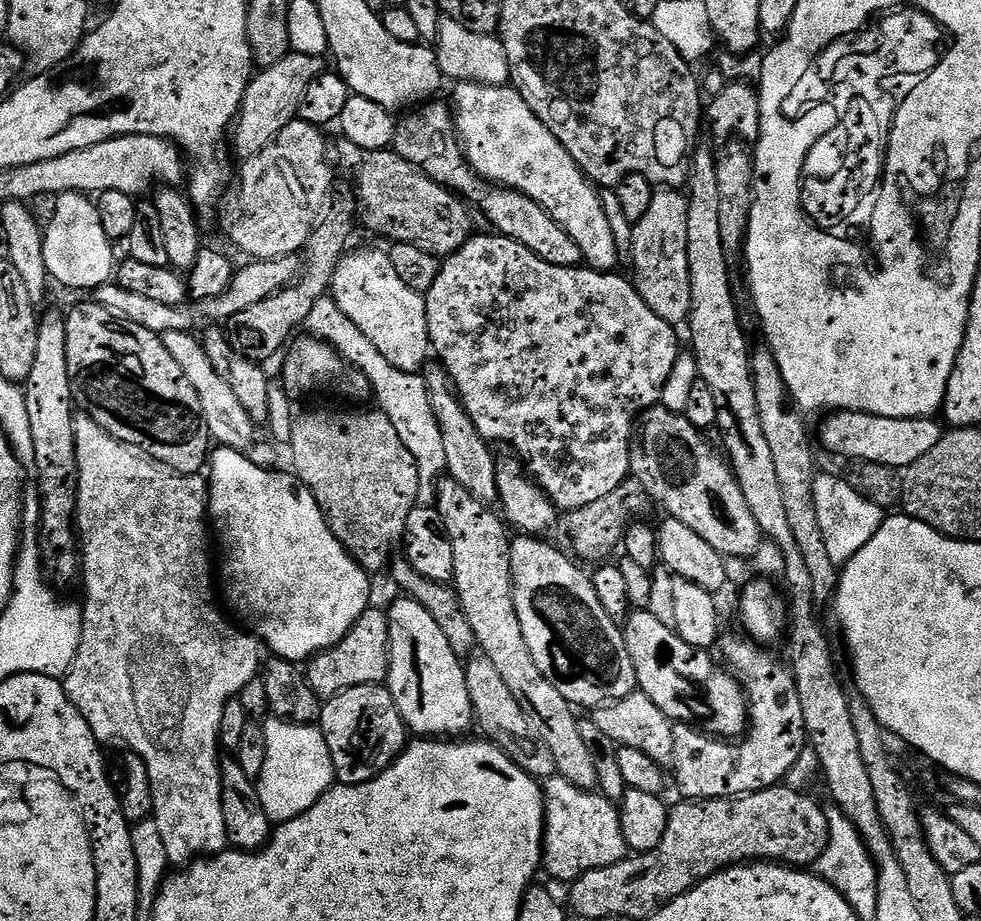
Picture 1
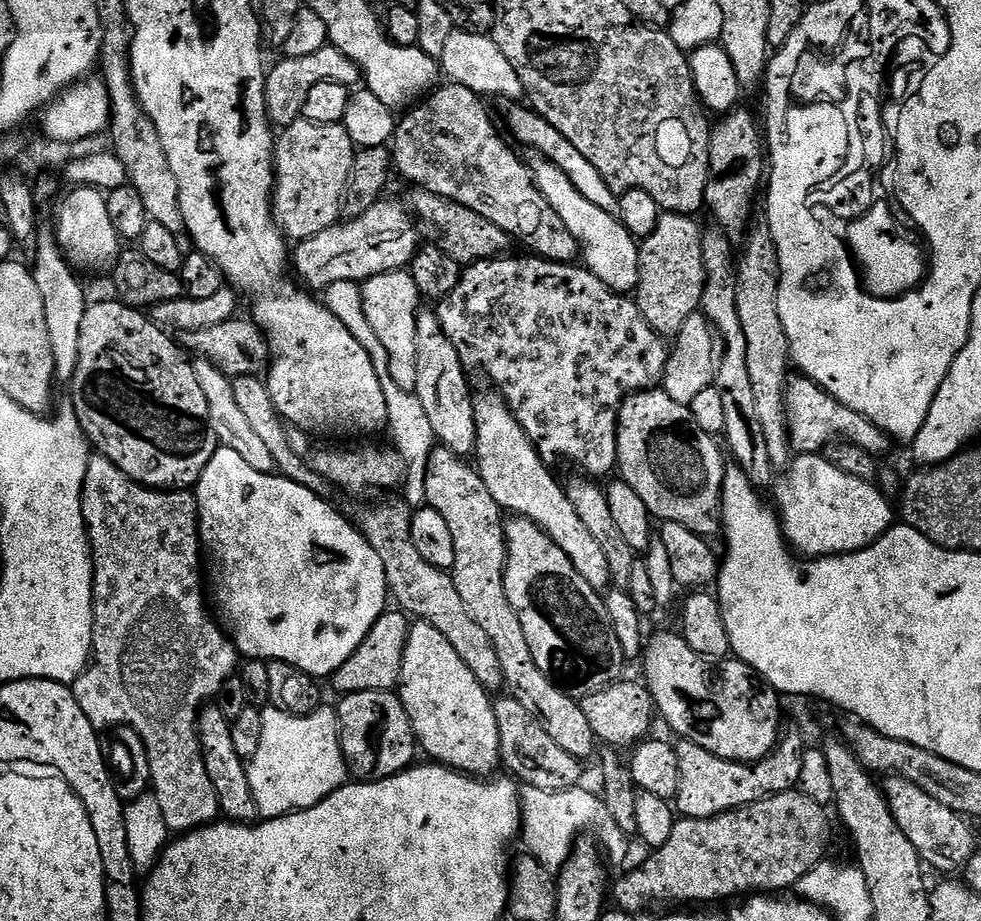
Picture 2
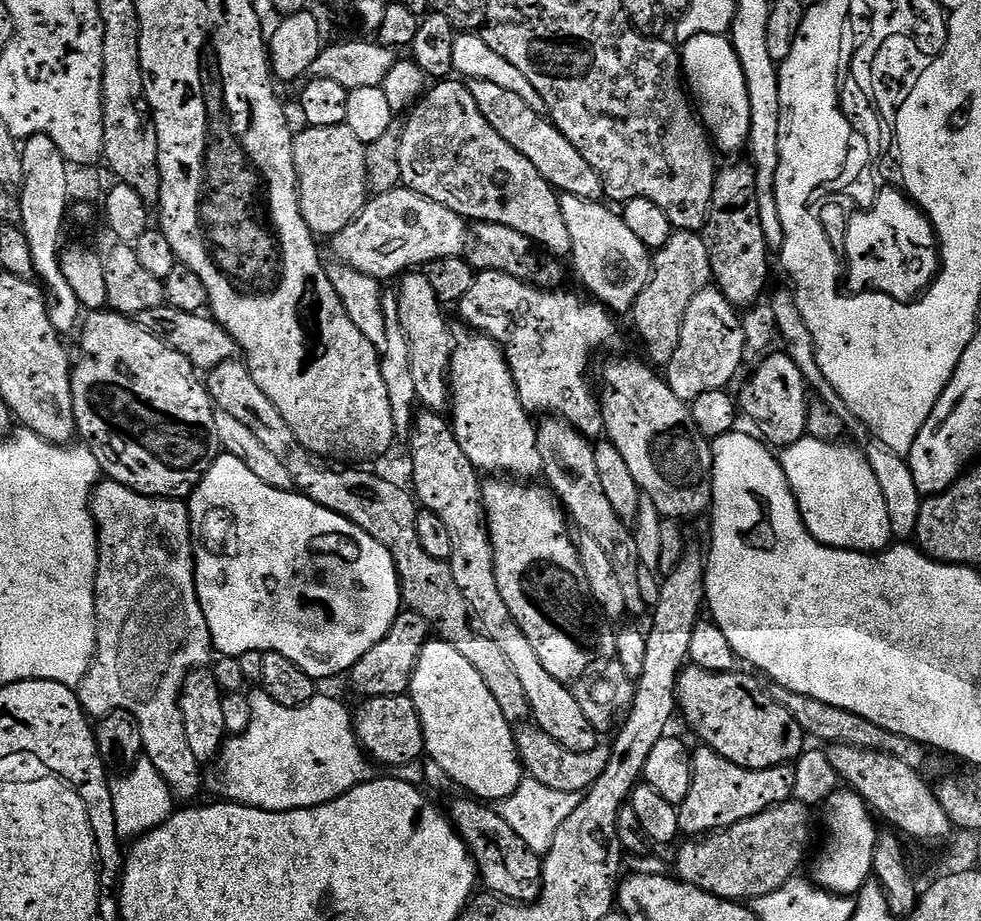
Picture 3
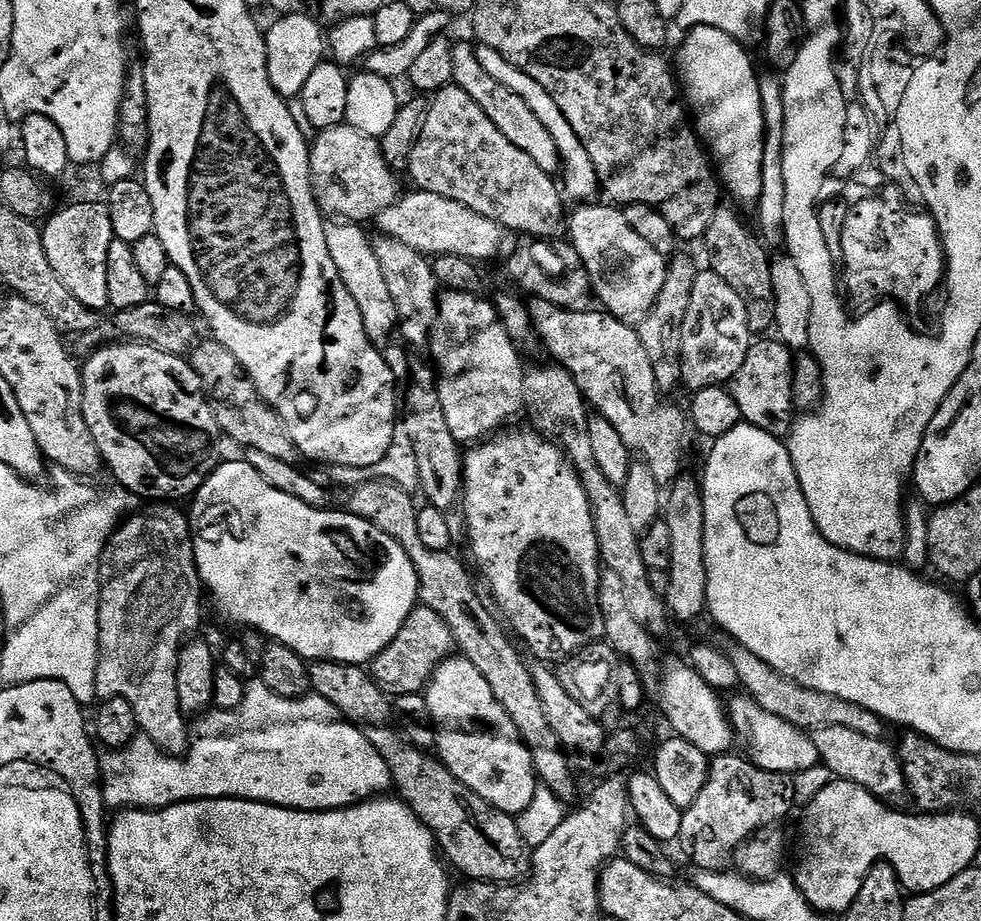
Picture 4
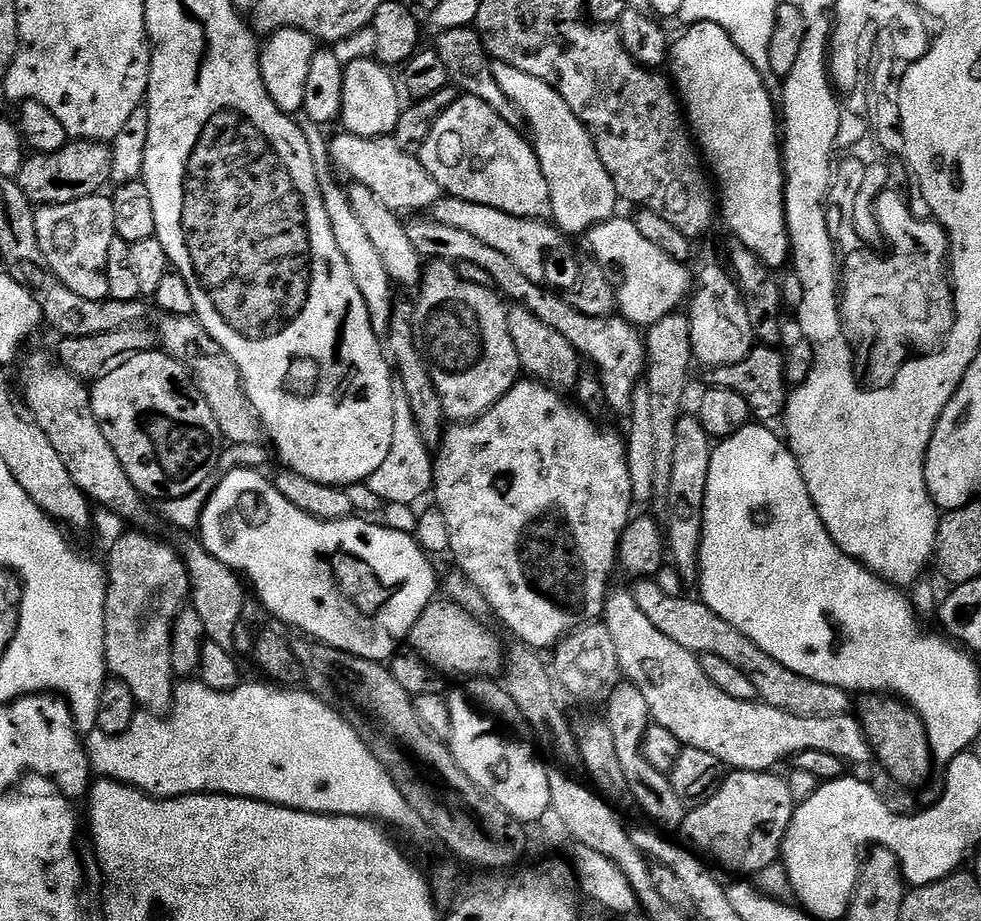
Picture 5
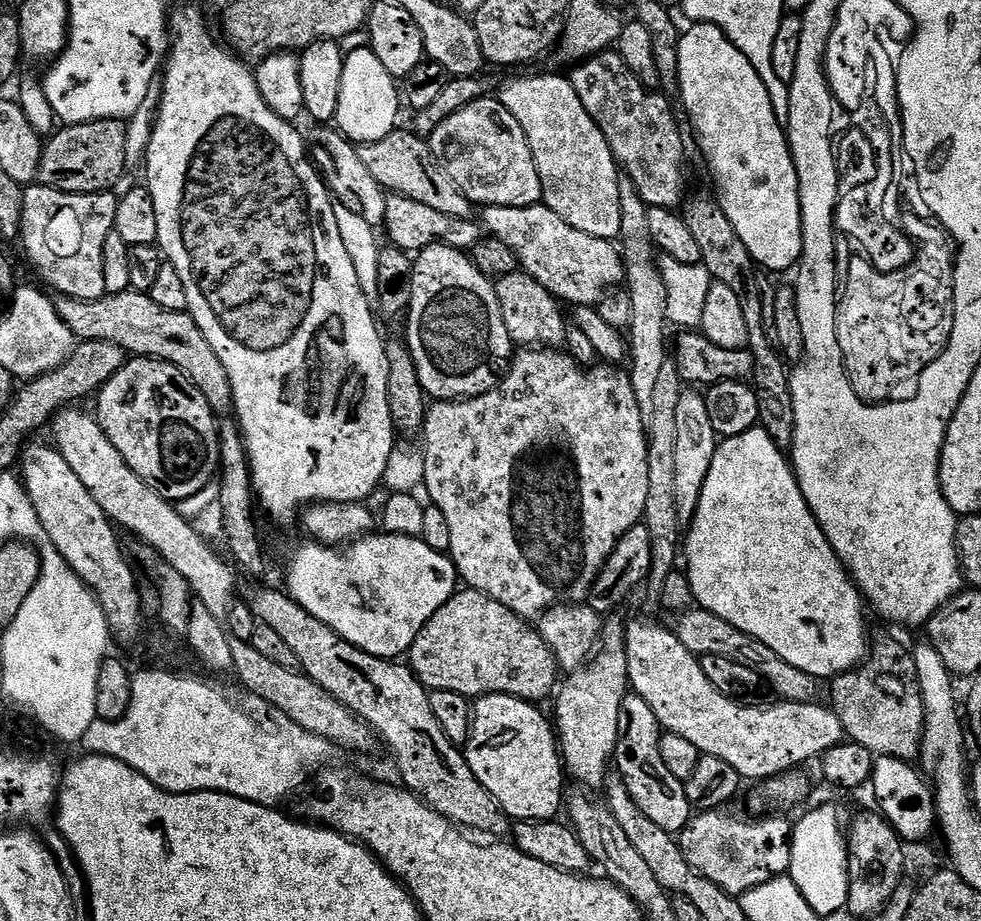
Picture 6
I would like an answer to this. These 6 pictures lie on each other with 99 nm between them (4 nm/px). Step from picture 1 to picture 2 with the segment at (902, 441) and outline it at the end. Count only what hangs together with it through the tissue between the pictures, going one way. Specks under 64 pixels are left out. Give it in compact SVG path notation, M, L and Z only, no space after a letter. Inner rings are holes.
M796 374L789 379L788 387L784 390L784 406L788 413L788 443L793 451L798 454L820 454L834 440L849 440L851 444L862 446L871 456L883 457L883 452L888 452L894 447L894 441L888 433L879 428L870 418L858 414L858 410L850 410L850 406L839 404L825 388L819 388L810 377Z

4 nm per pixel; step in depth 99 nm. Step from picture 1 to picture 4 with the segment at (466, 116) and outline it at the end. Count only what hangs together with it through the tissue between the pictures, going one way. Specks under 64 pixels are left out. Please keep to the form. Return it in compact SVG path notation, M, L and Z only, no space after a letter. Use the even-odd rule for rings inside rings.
M585 203L573 216L571 213L570 241L581 254L595 299L604 303L603 311L618 318L618 322L638 326L654 310L654 302L666 286L669 261L626 223L619 207L600 203Z

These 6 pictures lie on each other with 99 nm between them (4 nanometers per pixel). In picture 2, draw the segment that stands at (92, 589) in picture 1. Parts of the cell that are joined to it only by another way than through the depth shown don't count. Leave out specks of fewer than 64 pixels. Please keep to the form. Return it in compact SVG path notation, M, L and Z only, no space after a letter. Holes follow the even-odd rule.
M96 454L89 459L86 470L82 514L88 527L88 541L92 547L92 654L86 671L76 679L75 684L71 685L72 693L76 696L78 706L82 706L82 714L90 718L90 722L97 730L123 726L132 728L142 738L150 762L150 774L152 775L150 788L158 806L162 806L162 818L166 822L169 833L183 834L192 832L195 828L205 828L221 815L221 811L218 794L214 794L214 786L210 783L210 774L206 774L206 762L202 762L196 719L200 716L200 709L219 694L222 684L237 671L238 653L227 631L219 623L216 625L212 621L212 616L208 613L207 606L204 605L205 585L202 583L200 515L195 495L188 490L145 488L137 480L129 478L114 462Z

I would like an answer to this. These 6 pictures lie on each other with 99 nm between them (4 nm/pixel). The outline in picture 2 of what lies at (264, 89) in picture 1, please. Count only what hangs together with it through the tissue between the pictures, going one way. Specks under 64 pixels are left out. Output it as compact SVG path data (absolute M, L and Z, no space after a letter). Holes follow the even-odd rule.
M326 46L317 50L315 54L306 54L306 58L280 58L276 65L269 67L266 72L264 85L266 86L266 110L268 118L276 126L293 124L303 113L306 97L310 90L318 86L318 82L338 82L350 90L355 89L361 83L360 67L342 54L342 50ZM357 83L357 84L356 84ZM356 84L356 85L355 85Z

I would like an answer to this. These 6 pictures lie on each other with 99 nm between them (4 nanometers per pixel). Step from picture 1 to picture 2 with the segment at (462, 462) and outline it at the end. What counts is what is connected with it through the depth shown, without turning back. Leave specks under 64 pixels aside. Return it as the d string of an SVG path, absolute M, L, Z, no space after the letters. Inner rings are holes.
M435 311L417 313L418 380L414 394L430 417L437 441L454 454L468 458L476 451L476 419L474 418L474 391L468 385L469 373L460 361L454 342L446 338ZM465 372L465 373L464 373Z

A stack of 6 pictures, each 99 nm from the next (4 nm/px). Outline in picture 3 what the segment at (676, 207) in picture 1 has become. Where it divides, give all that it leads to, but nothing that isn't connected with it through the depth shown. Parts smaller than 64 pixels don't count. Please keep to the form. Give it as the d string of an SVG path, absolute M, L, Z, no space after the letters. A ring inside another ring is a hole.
M673 231L670 242L655 249L652 256L652 276L648 285L638 294L630 313L636 319L636 332L648 351L647 359L656 366L667 366L678 350L678 338L682 334L682 318L694 302L694 294L709 287L712 280L710 254L706 254L706 242L700 232Z

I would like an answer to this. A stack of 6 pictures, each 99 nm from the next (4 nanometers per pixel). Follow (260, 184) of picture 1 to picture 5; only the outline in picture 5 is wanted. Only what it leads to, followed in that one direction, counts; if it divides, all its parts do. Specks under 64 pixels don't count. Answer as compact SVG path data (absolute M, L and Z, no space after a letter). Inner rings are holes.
M344 130L341 136L332 136L330 151L332 163L337 173L344 172L349 181L361 184L374 194L382 206L397 214L420 214L423 210L431 210L442 199L438 182L426 174L426 166L422 166L419 155L402 150L391 135L386 136L355 136Z

